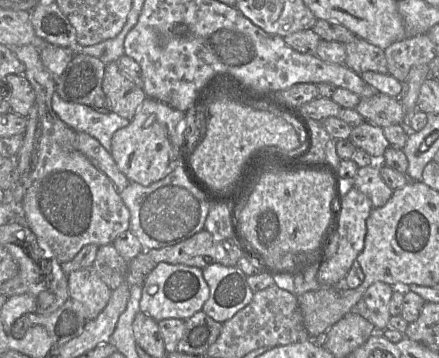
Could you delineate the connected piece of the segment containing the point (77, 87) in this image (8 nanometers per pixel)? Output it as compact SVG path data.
M76 52L65 71L55 78L55 91L66 102L87 105L100 113L107 113L110 111L110 108L102 88L105 66L96 57Z

